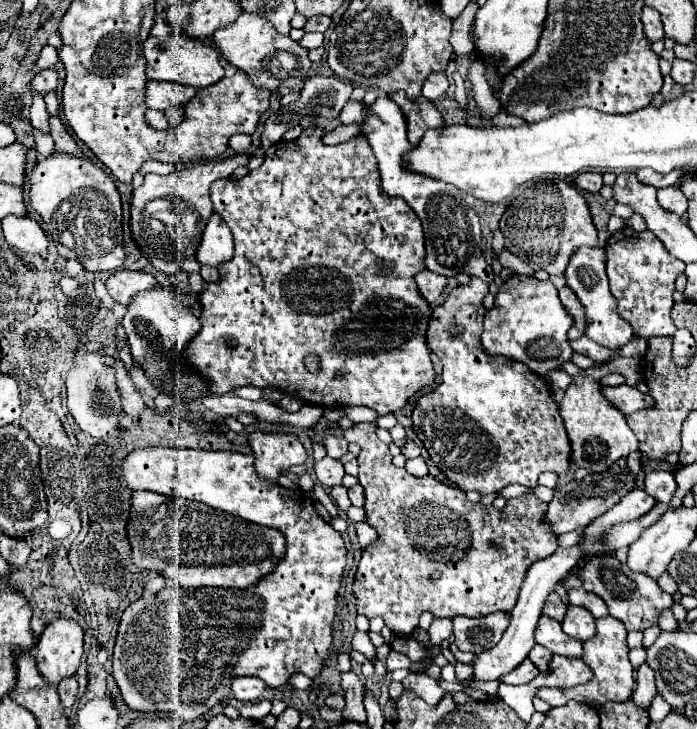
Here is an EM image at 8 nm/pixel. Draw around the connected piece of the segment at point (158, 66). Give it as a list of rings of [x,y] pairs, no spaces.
[[[185,35],[147,37],[147,41],[143,43],[143,55],[147,59],[147,77],[155,81],[175,81],[201,89],[217,83],[225,73],[219,51],[215,47]]]

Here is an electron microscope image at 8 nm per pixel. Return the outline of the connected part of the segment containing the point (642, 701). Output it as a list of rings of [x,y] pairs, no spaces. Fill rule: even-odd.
[[[643,663],[637,669],[637,689],[633,693],[633,701],[637,705],[641,705],[641,707],[649,707],[655,693],[657,693],[657,689],[655,689],[655,673],[647,663]]]

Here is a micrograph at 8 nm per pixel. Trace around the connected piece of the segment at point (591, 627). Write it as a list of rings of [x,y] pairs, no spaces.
[[[569,605],[567,615],[563,619],[563,631],[579,641],[591,639],[595,635],[595,617],[589,615],[589,611],[585,607],[577,607],[577,605]]]

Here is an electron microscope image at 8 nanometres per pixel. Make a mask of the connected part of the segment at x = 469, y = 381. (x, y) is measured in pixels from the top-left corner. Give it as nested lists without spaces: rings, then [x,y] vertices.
[[[473,277],[469,285],[459,285],[441,305],[433,307],[427,345],[441,359],[443,373],[441,383],[425,393],[415,403],[413,411],[413,429],[429,451],[431,461],[439,467],[439,471],[449,479],[451,485],[463,491],[477,491],[479,495],[497,493],[511,483],[535,487],[539,473],[551,471],[565,475],[571,465],[571,443],[559,415],[559,407],[557,403],[553,403],[545,379],[529,371],[529,367],[525,367],[523,363],[489,355],[481,347],[485,317],[483,297],[487,295],[487,291],[489,285]]]

